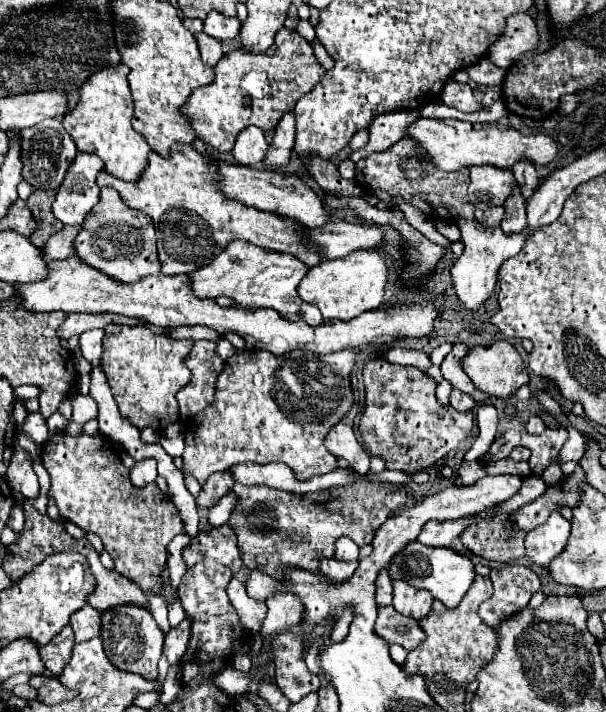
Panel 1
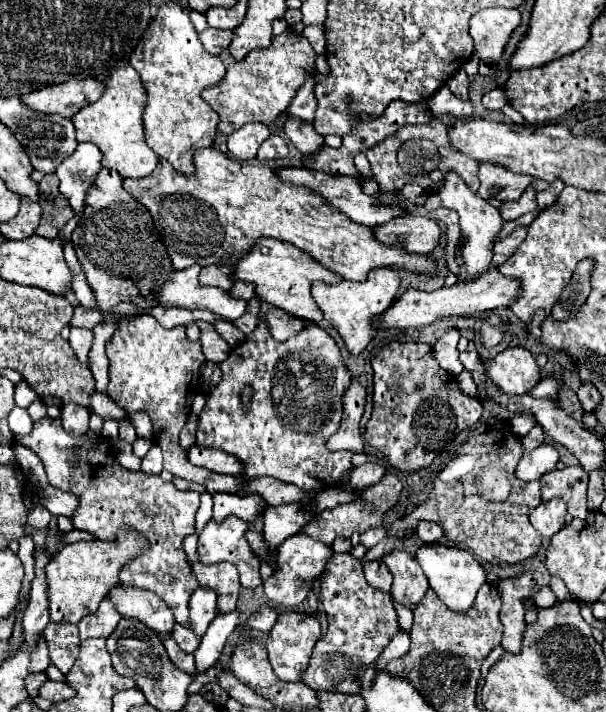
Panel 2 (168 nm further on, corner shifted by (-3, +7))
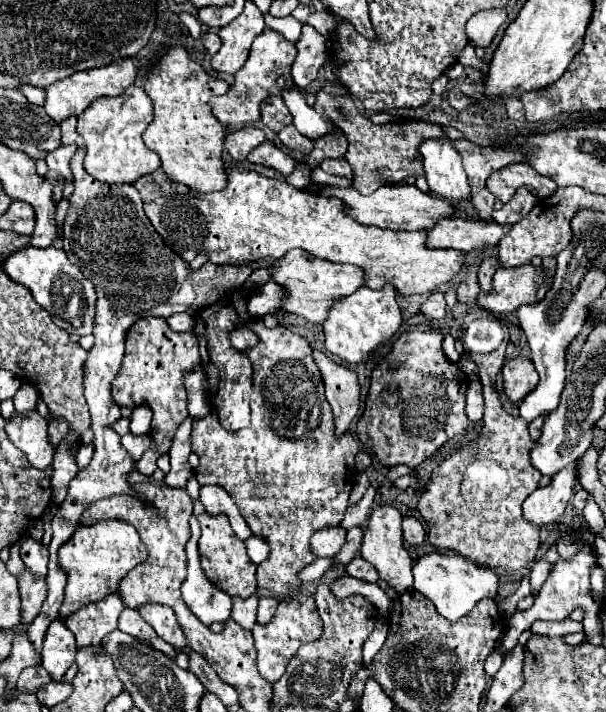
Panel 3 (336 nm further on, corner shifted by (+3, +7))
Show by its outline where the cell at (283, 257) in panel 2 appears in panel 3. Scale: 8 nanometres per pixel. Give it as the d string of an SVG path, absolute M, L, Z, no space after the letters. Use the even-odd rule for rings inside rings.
M294 248L286 256L276 260L270 266L270 274L272 274L272 282L280 284L284 290L284 298L282 298L280 308L290 314L302 316L314 324L322 324L326 320L330 304L336 298L348 296L350 292L364 286L364 272L360 268L350 266L350 264L336 264L336 262L320 260L316 256L306 254L300 248Z

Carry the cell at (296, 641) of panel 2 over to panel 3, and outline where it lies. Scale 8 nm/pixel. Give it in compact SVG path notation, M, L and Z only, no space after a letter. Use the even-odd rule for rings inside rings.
M296 596L290 600L280 600L274 618L264 626L256 624L252 628L252 634L254 634L254 642L256 642L256 652L258 652L258 672L268 682L280 680L280 676L286 672L286 664L298 652L298 648L308 642L314 642L314 640L318 640L318 636L322 636L322 620L316 612L314 598Z

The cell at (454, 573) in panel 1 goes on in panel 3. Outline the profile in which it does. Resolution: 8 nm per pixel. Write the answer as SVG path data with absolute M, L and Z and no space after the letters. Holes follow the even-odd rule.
M430 552L430 554L420 556L414 562L412 570L414 570L414 590L428 596L428 600L432 600L436 610L446 620L458 620L458 618L466 616L478 600L494 598L496 590L498 590L496 572L492 572L488 568L482 568L482 566L476 566L460 554L446 556L446 554Z

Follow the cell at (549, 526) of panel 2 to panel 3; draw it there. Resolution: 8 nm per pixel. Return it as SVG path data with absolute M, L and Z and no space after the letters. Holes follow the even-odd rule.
M568 464L564 470L556 472L556 476L548 486L538 488L528 496L528 500L524 500L522 504L524 518L538 528L556 524L564 514L568 500L572 498L574 478L576 478L576 464Z

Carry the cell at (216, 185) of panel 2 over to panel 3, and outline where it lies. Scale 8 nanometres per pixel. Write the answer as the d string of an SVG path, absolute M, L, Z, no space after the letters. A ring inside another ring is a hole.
M162 168L142 176L132 186L140 192L144 212L164 244L182 256L184 262L192 262L200 252L208 252L212 264L268 268L290 248L302 248L316 258L362 268L368 288L378 290L390 282L406 296L438 290L464 264L458 250L424 248L426 230L396 232L352 222L344 214L342 202L334 196L314 196L308 190L294 188L284 178L268 178L246 168L226 168L226 178L228 186L224 190L204 198L184 184L168 180Z

